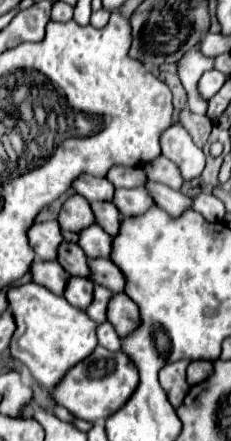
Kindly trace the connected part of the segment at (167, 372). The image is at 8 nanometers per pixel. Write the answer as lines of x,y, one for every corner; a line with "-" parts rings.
190,359
178,360
174,364
168,364
160,372
160,384
174,408
178,408
182,404
182,398
186,396
186,392
190,388
186,382
186,368
190,362

